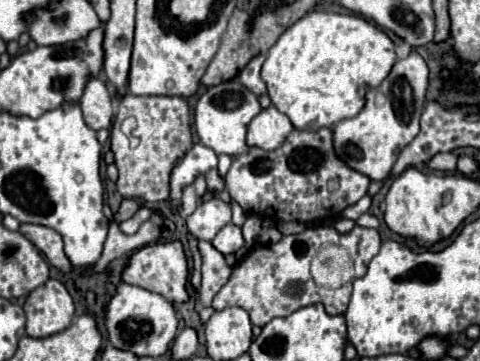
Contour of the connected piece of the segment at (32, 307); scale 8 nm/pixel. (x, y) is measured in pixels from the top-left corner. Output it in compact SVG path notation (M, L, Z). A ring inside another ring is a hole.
M48 279L26 297L24 313L26 333L30 337L48 337L70 325L74 301L58 279Z

